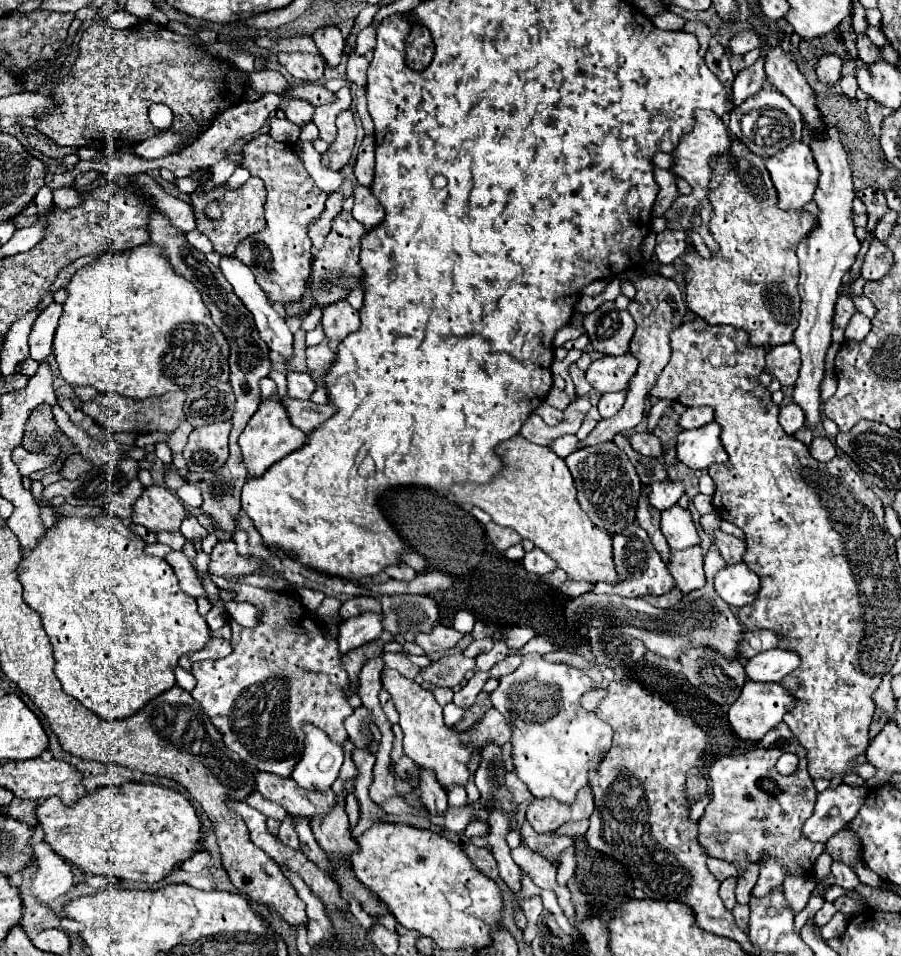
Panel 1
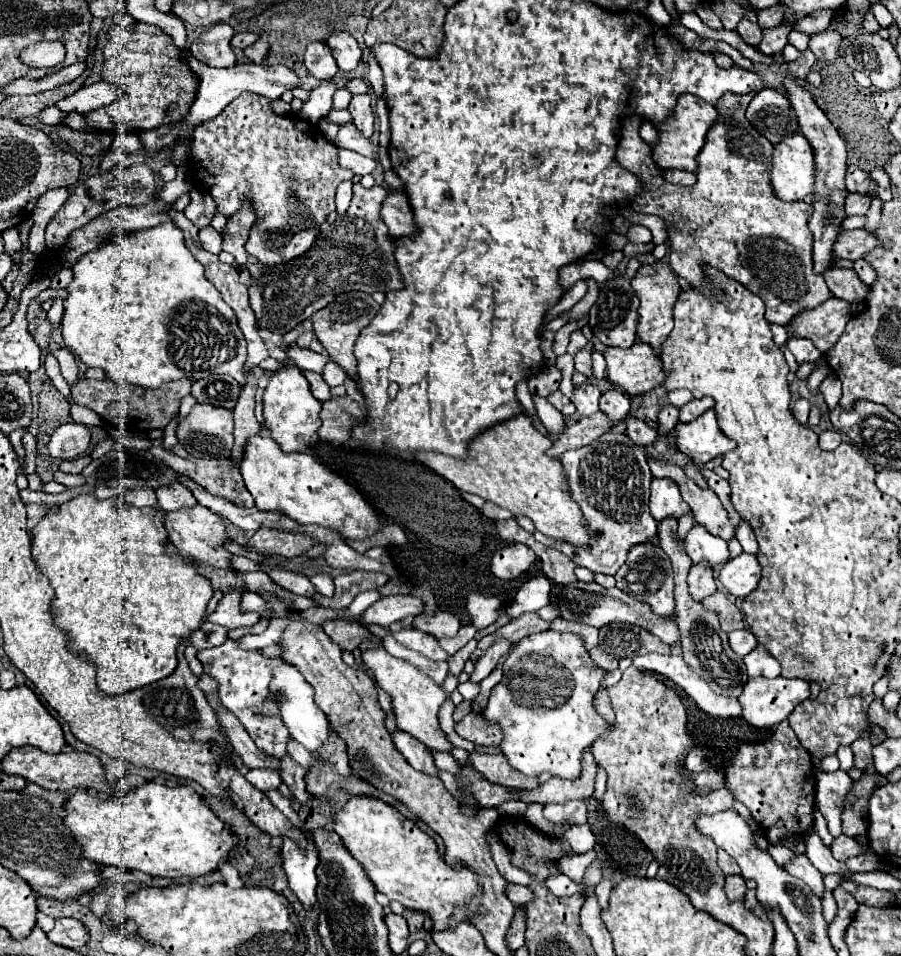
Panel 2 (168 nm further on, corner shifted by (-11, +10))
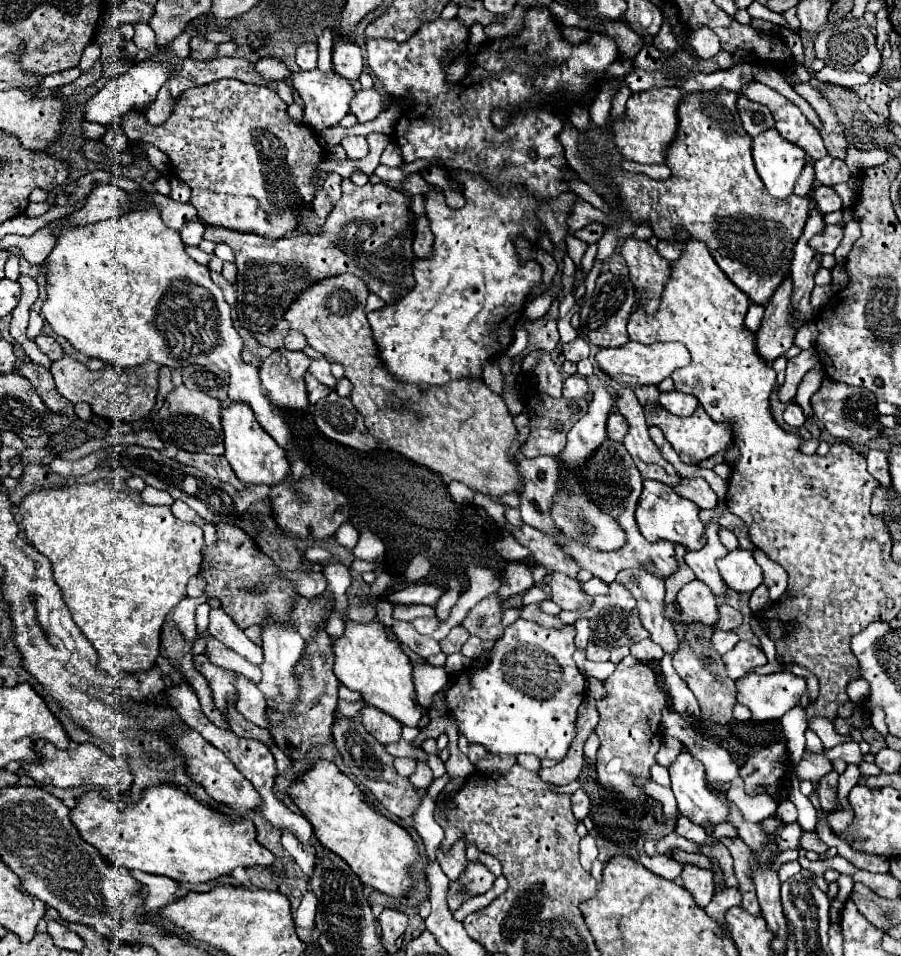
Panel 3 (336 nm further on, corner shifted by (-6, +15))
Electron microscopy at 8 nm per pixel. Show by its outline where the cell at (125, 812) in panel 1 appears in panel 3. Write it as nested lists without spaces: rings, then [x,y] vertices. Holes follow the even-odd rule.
[[[175,785],[149,787],[143,799],[135,805],[115,803],[105,799],[99,791],[89,791],[79,799],[79,805],[71,811],[71,823],[77,827],[79,835],[111,863],[131,871],[137,869],[143,873],[163,875],[179,883],[207,883],[223,875],[229,875],[235,867],[271,867],[275,863],[275,855],[257,843],[255,825],[251,819],[233,821],[229,815],[207,807],[205,803],[193,799],[189,793],[181,791]]]

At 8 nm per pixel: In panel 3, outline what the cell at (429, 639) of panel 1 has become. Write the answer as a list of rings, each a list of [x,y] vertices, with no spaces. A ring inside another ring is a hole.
[[[395,605],[393,607],[393,619],[399,619],[399,621],[413,621],[417,617],[431,617],[431,615],[435,615],[435,609],[427,605]]]

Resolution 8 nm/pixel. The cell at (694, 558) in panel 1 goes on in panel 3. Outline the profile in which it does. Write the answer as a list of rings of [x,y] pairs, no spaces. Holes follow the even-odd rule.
[[[691,581],[687,583],[679,595],[677,595],[677,605],[681,609],[681,623],[691,625],[691,623],[701,623],[715,627],[719,613],[717,613],[717,603],[711,593],[711,589],[701,583],[701,581]]]

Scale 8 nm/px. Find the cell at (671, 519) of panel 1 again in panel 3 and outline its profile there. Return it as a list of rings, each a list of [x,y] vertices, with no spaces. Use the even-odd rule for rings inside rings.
[[[709,521],[705,525],[705,529],[707,529],[707,545],[699,551],[685,553],[685,563],[693,569],[693,573],[699,581],[709,585],[709,589],[713,591],[715,597],[723,597],[727,591],[727,585],[723,583],[715,563],[717,563],[717,559],[725,557],[729,551],[721,545],[721,541],[717,537],[717,529],[719,529],[717,521]]]

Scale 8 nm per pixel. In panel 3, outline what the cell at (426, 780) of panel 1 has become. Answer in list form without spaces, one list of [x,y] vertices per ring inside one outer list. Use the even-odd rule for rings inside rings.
[[[365,705],[361,711],[361,723],[363,727],[379,741],[379,743],[395,743],[401,739],[401,723],[393,719],[391,715],[379,711],[373,705]]]

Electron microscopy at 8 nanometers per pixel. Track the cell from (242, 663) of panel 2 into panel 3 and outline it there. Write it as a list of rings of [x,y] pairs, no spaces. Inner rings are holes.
[[[197,655],[195,657],[195,669],[201,671],[201,675],[209,681],[211,687],[211,695],[213,701],[217,705],[217,709],[225,711],[227,709],[227,699],[235,699],[237,701],[237,691],[235,691],[235,673],[221,669],[217,665],[213,665],[207,655]]]

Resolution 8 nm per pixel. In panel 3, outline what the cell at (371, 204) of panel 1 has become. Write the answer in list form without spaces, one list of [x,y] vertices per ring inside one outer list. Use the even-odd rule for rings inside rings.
[[[415,217],[415,239],[413,239],[413,251],[419,259],[431,257],[433,251],[433,233],[429,229],[429,219]]]

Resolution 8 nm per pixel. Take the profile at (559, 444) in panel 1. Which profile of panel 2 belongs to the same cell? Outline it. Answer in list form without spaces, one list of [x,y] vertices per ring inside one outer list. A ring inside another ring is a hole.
[[[534,396],[534,404],[536,404],[538,416],[540,416],[540,420],[546,426],[550,436],[562,434],[562,430],[566,430],[566,418],[558,410],[554,410],[554,406],[550,406],[550,402],[546,398]]]

